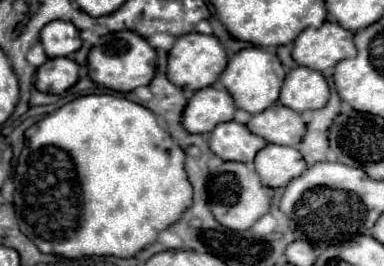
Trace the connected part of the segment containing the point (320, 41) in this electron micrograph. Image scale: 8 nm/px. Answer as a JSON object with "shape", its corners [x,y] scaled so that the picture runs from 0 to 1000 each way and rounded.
{"shape":[[[844,83],[833,105],[792,113],[766,150],[760,180],[760,218],[781,248],[802,248],[828,271],[875,248],[896,218],[922,211],[922,128],[870,83]]]}

